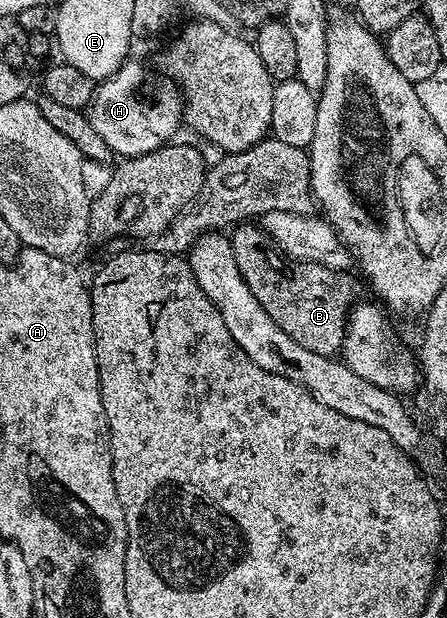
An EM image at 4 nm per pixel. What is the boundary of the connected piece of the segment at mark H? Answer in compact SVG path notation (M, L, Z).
M127 60L114 75L96 85L89 107L90 129L112 155L136 158L168 145L174 139L171 137L185 122L184 105L183 91L170 78L158 69L151 67L150 70L143 62Z

